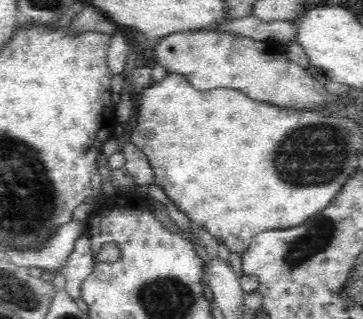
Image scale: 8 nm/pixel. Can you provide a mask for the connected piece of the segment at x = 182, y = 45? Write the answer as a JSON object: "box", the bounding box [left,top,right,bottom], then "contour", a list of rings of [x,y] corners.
{"box":[154,31,337,108],"contour":[[[185,31],[162,37],[154,52],[156,62],[163,64],[168,72],[183,75],[197,90],[233,88],[253,100],[293,108],[329,104],[329,100],[337,98],[327,92],[311,71],[287,60],[283,45],[277,41],[258,41],[221,32]]]}

